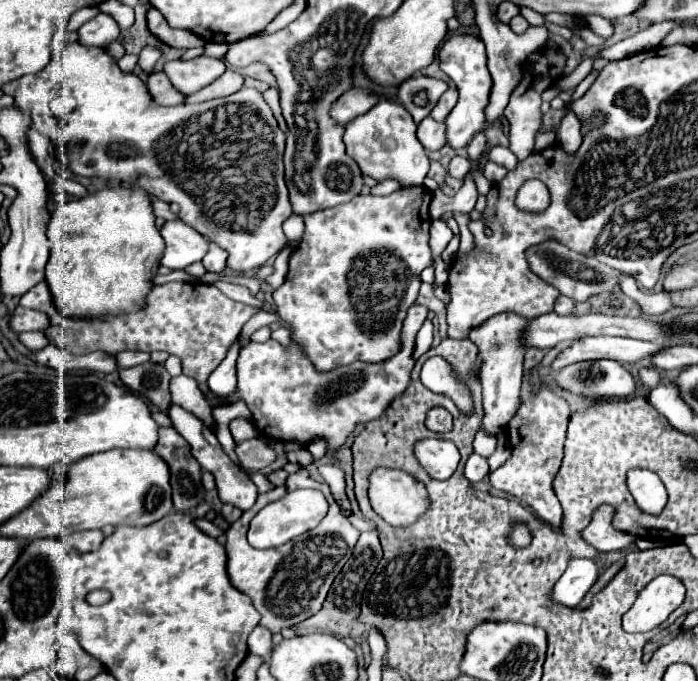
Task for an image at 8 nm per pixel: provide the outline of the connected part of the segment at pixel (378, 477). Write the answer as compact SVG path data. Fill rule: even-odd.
M387 467L373 469L369 475L369 499L373 511L393 527L413 525L429 509L425 485L415 477L411 477L411 473L403 473L401 469L387 469Z

